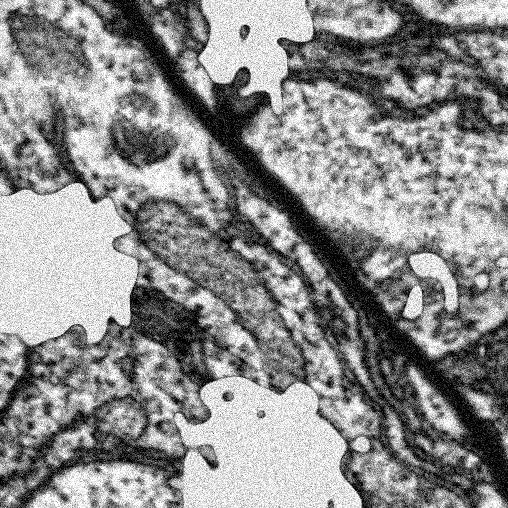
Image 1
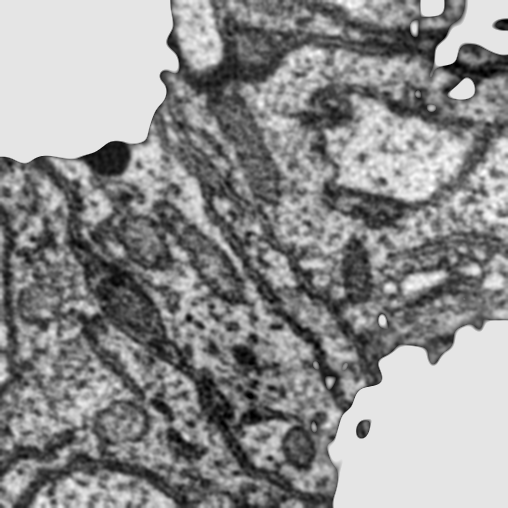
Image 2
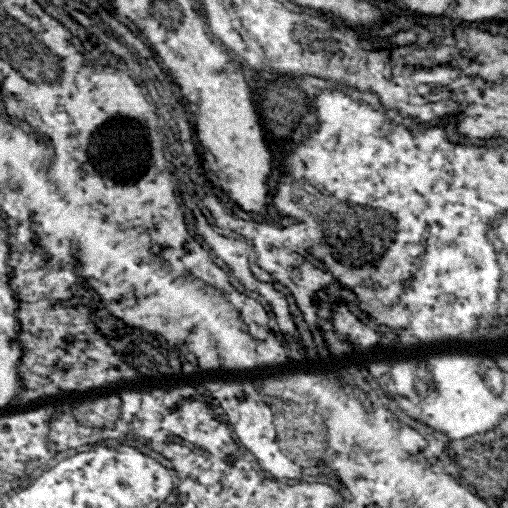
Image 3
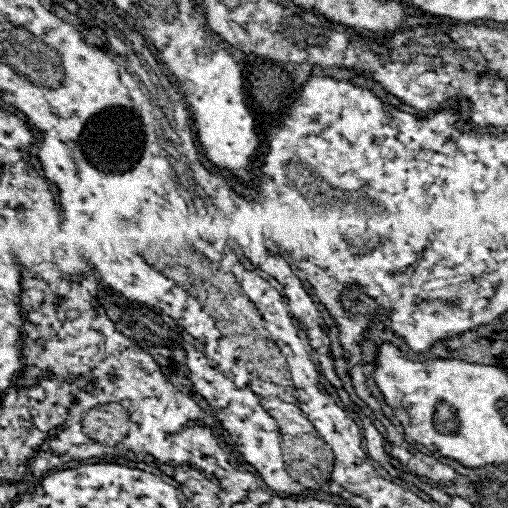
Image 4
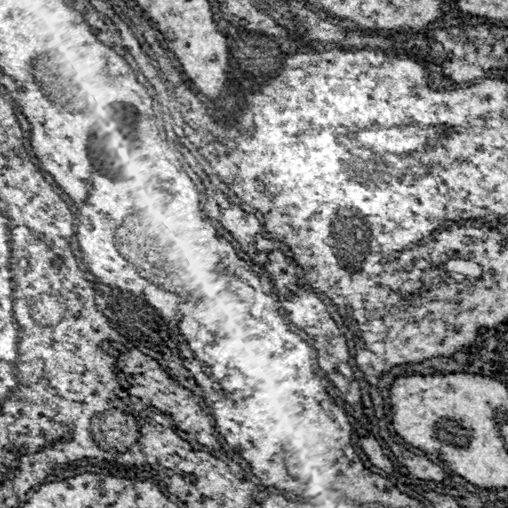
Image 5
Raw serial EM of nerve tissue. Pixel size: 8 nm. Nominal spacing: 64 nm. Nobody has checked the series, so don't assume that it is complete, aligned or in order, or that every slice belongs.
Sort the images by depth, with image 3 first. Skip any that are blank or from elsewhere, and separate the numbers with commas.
3, 4, 1, 5, 2

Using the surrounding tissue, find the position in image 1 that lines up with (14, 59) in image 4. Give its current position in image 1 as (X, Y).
(29, 47)

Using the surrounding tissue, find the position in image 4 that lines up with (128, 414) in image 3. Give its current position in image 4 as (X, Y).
(133, 432)

